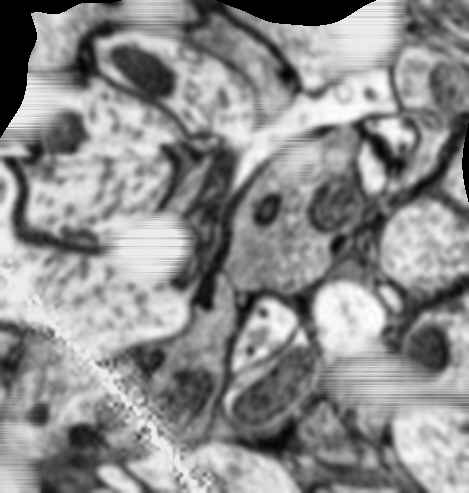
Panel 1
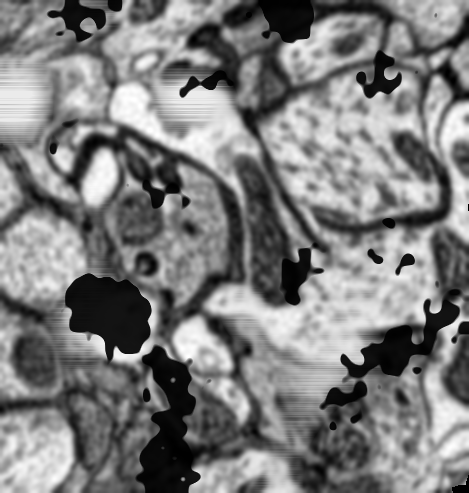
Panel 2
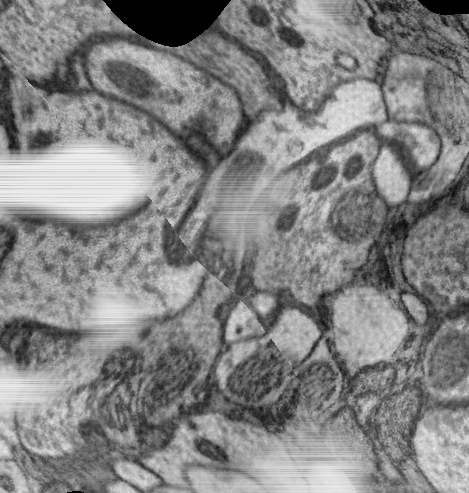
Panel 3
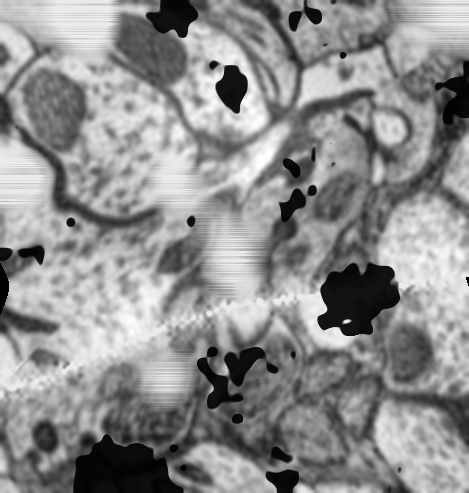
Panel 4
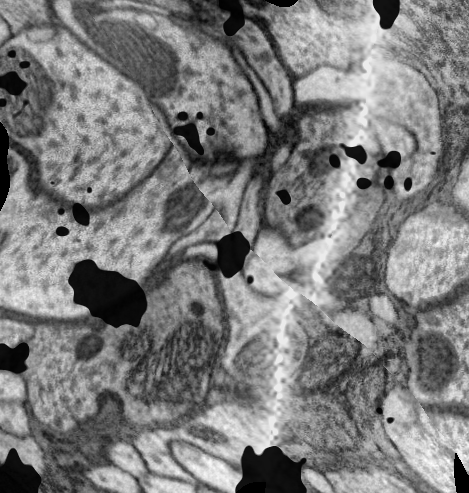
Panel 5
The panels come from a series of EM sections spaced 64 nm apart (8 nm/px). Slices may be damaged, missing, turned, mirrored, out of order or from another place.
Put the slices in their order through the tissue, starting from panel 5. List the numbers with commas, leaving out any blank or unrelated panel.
5, 4, 1, 3, 2

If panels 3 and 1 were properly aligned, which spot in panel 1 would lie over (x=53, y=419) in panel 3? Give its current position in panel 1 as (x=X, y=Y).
(x=42, y=427)

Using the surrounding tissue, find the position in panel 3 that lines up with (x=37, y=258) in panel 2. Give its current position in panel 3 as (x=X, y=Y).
(x=453, y=259)

